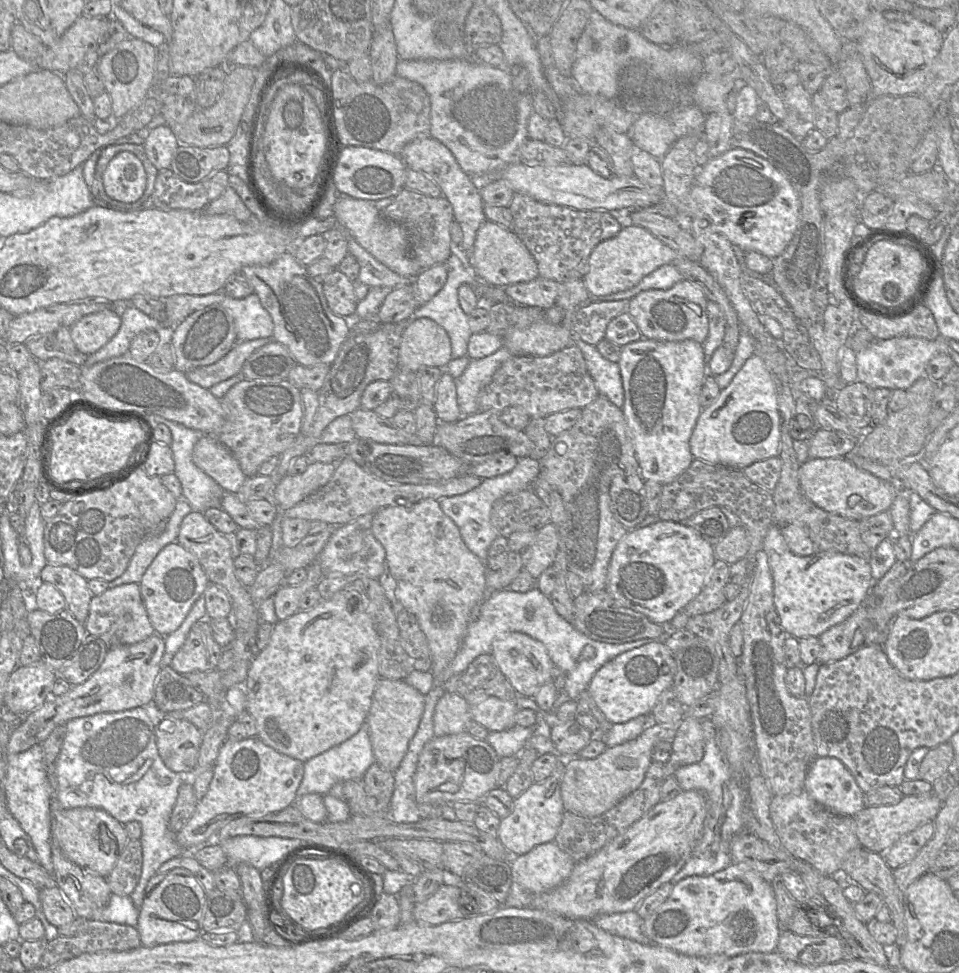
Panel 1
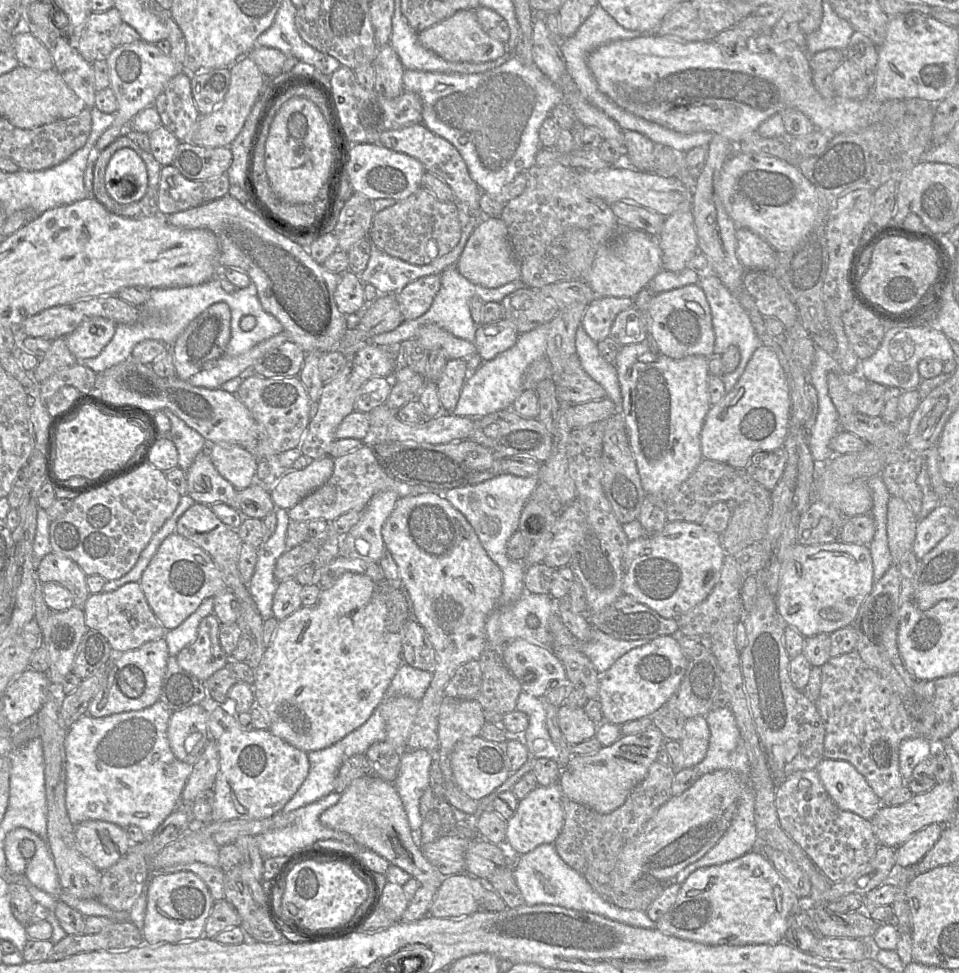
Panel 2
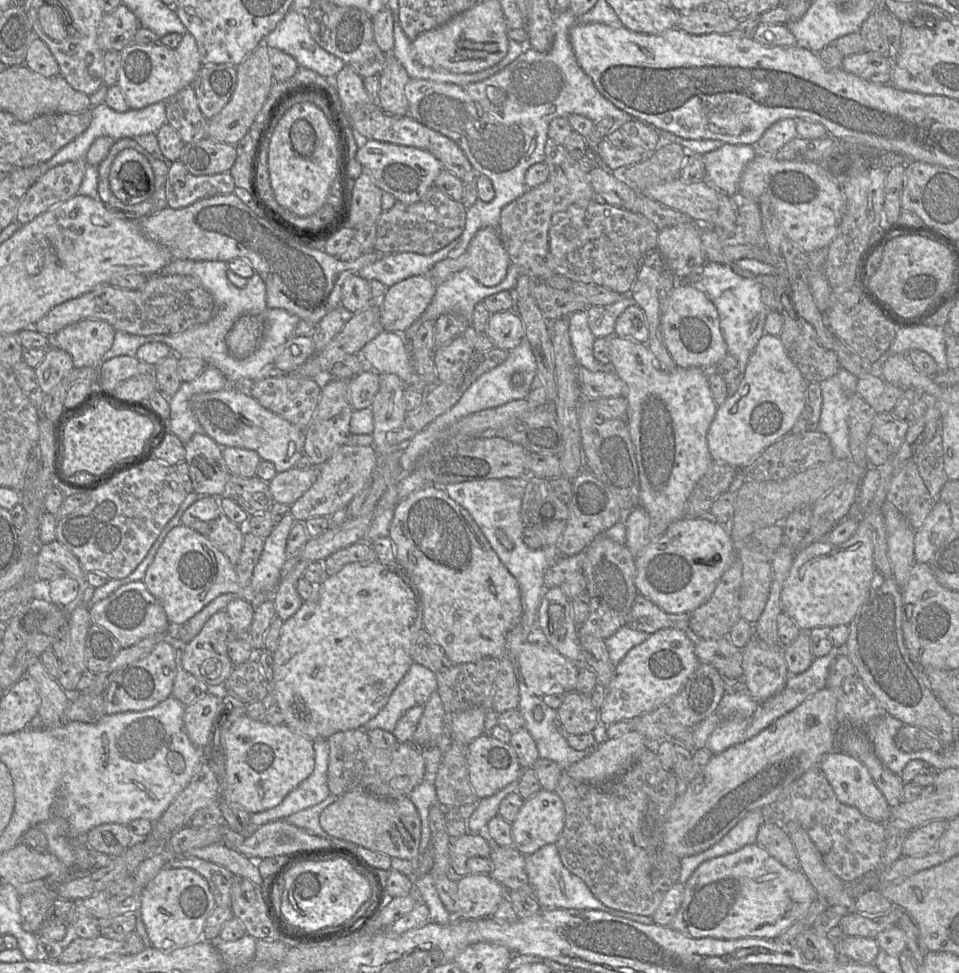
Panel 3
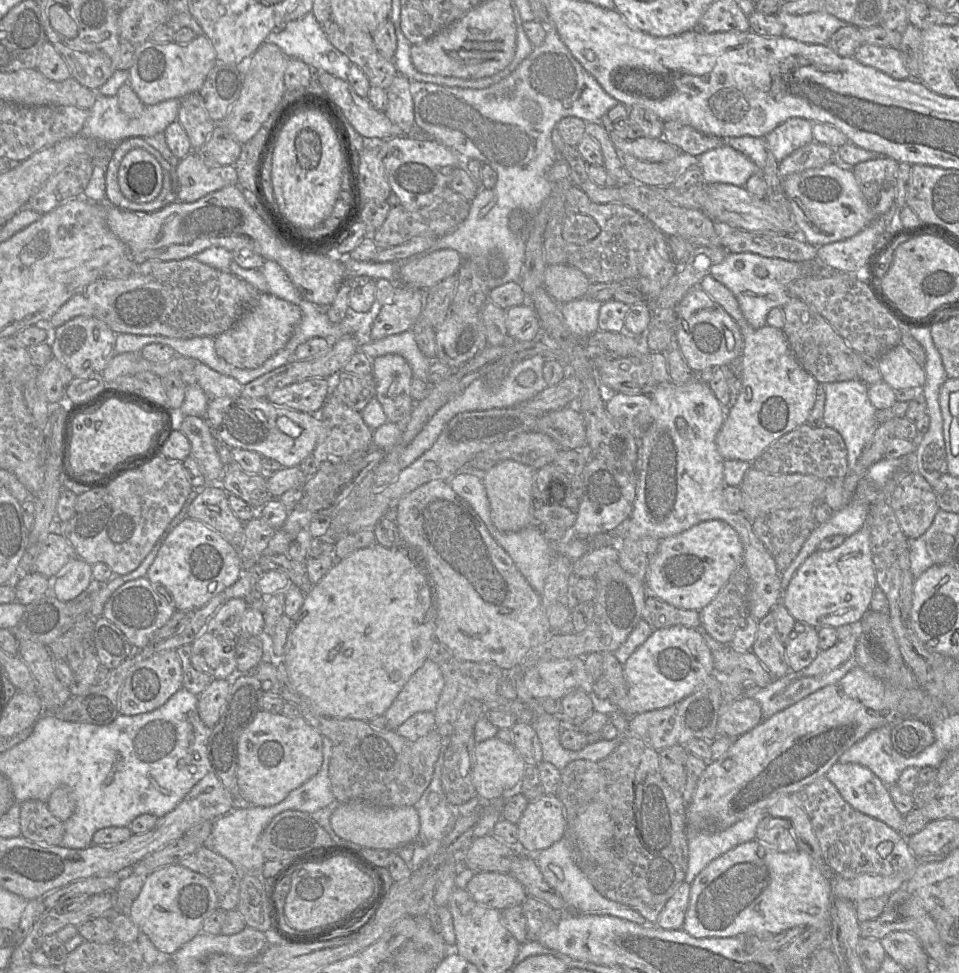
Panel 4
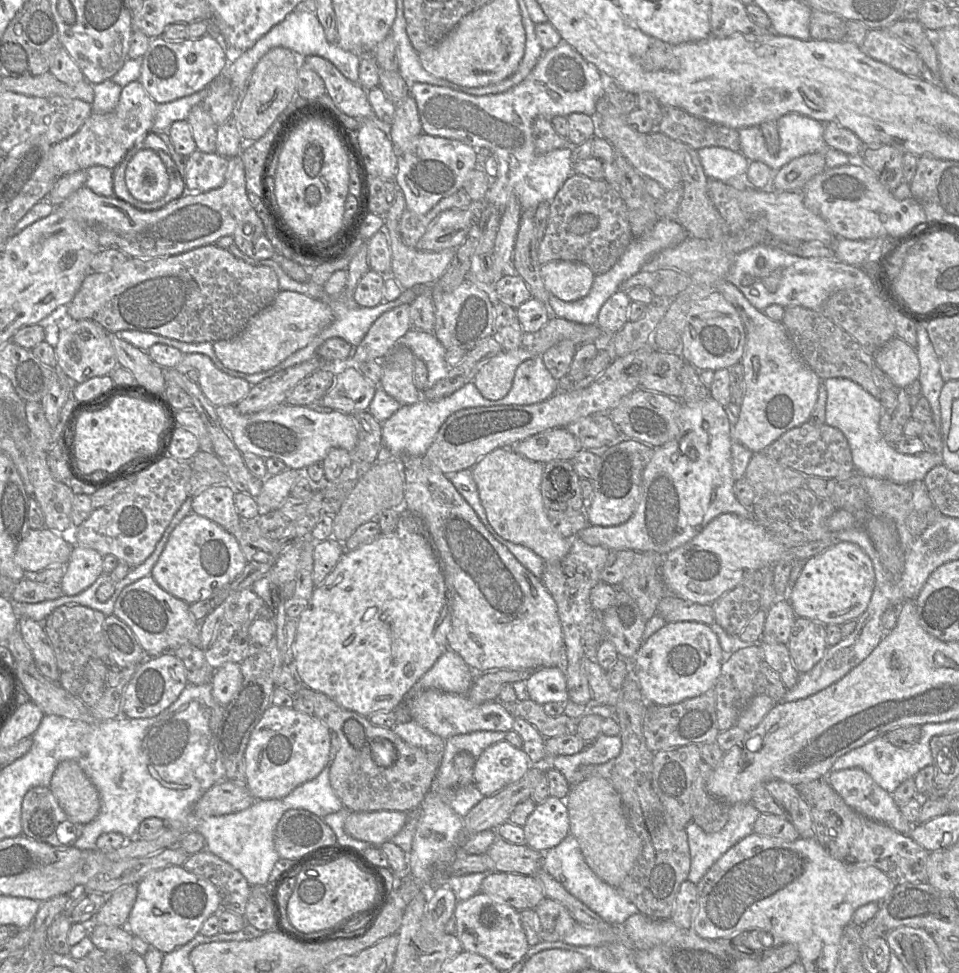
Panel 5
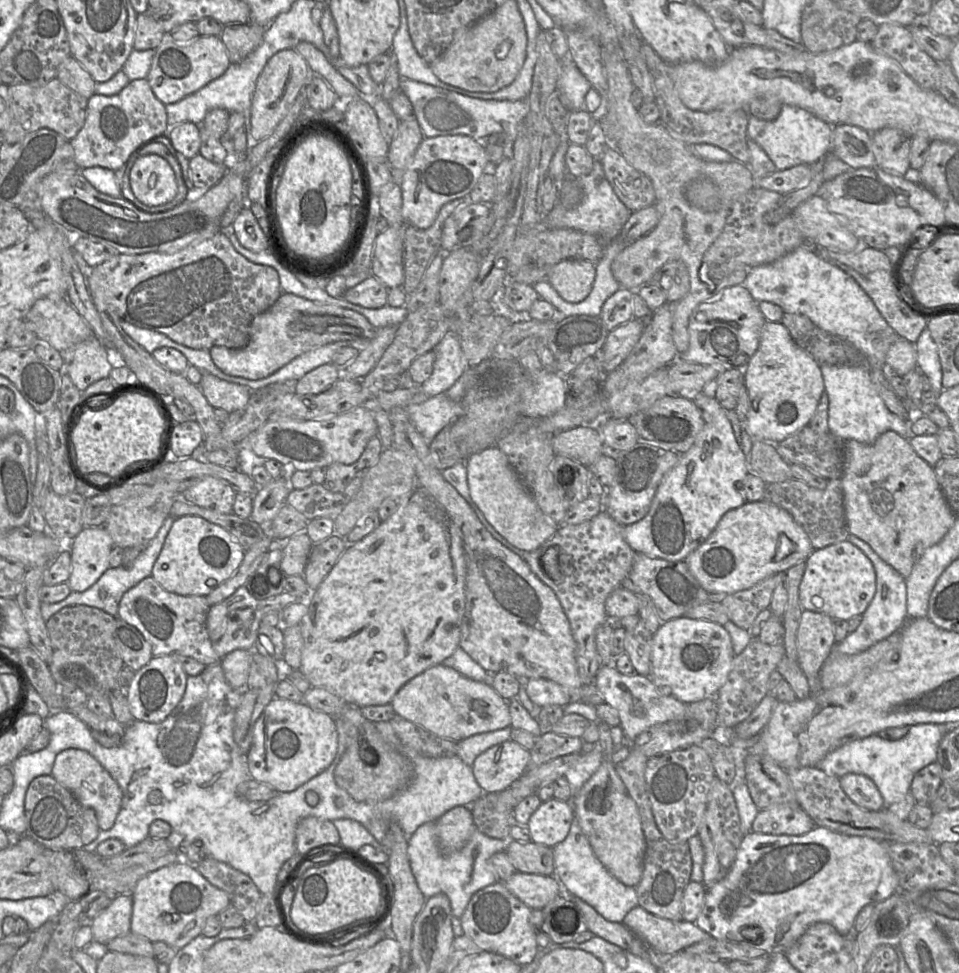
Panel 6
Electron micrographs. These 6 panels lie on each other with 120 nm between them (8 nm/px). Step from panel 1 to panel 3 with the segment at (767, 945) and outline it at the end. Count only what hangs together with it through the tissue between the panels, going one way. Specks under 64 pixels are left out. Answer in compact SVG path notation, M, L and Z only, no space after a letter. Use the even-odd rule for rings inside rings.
M758 844L703 862L685 884L684 897L671 927L691 938L777 939L799 918L804 916L814 900L816 890L802 870L790 870Z

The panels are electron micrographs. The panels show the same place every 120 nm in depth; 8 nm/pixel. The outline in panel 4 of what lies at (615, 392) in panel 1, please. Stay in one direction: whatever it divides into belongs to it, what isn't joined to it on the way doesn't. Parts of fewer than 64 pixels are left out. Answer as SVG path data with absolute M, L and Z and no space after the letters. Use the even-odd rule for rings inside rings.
M581 297L560 304L565 323L576 339L586 339L599 330L598 315L602 303L604 302Z

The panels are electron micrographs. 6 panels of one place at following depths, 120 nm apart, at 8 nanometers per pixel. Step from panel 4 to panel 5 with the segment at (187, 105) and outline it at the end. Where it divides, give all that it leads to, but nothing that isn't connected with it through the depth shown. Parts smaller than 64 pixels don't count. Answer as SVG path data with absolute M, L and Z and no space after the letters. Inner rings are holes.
M201 104L192 107L187 122L191 127L197 150L216 153L217 126Z

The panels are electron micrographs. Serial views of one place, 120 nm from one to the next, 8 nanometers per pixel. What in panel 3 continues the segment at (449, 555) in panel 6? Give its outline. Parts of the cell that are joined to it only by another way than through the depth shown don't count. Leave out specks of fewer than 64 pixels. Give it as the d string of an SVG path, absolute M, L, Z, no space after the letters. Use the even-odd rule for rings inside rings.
M378 560L371 563L349 563L338 573L332 576L325 576L318 585L318 588L318 600L304 601L299 610L283 623L277 649L272 653L274 673L273 680L270 684L269 698L279 706L284 716L285 725L313 741L317 739L328 739L337 732L362 728L383 709L394 689L413 664L412 646L417 638L418 632L424 629L423 605L420 594L416 586L397 564L395 566L388 566Z

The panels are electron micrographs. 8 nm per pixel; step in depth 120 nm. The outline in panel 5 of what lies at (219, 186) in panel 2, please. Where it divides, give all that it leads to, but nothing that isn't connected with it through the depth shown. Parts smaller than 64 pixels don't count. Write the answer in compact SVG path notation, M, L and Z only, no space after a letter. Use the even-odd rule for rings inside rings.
M195 150L187 157L185 188L187 194L220 187L225 180L229 159L217 153Z

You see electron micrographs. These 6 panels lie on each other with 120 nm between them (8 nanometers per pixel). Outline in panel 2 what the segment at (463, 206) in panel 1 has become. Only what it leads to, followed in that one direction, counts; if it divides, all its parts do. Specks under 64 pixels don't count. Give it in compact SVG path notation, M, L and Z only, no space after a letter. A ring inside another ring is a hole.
M419 123L384 131L380 134L377 143L392 151L405 153L417 159L426 172L434 174L451 188L457 204L465 204L471 216L479 215L479 200L482 191L471 178L467 165L458 150L446 139L431 132L424 124Z

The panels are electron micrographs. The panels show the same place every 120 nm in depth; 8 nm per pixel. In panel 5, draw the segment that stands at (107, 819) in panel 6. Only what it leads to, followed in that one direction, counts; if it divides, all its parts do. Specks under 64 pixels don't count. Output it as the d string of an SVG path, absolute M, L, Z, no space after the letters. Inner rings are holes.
M75 761L57 766L49 788L72 822L85 825L99 814L99 792Z

